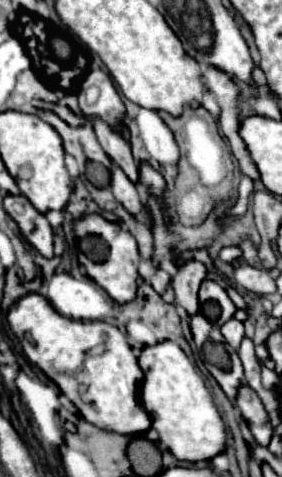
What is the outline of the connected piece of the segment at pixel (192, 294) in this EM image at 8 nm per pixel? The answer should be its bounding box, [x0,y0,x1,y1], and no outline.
[172,260,208,316]

